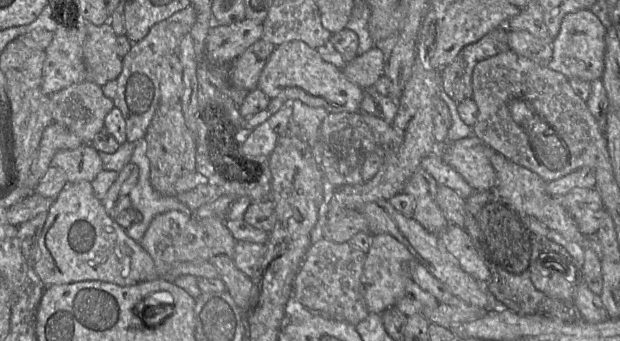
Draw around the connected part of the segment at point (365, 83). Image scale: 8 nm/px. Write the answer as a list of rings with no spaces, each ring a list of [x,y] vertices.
[[[377,47],[345,63],[342,73],[358,87],[369,89],[384,74],[384,56]]]

